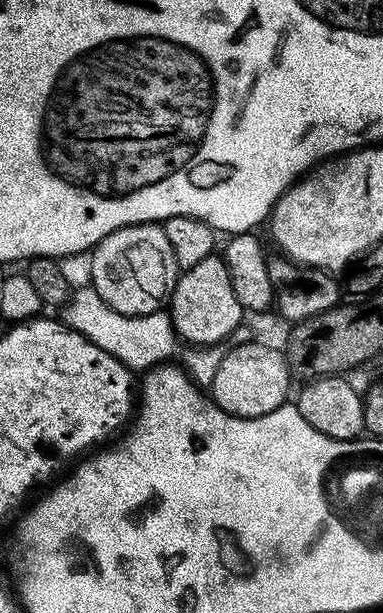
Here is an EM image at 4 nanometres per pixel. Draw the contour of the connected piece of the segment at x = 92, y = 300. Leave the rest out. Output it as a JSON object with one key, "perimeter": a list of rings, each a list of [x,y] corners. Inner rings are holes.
{"perimeter":[[[91,287],[72,290],[69,300],[60,310],[59,317],[69,328],[82,333],[88,341],[95,343],[95,347],[103,347],[103,351],[115,355],[115,359],[119,359],[134,371],[148,371],[154,365],[172,362],[173,355],[181,347],[177,333],[173,329],[173,318],[168,312],[123,315],[115,311],[115,307],[107,307],[99,291]]]}

